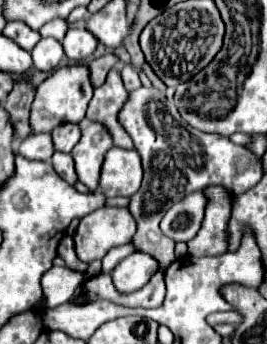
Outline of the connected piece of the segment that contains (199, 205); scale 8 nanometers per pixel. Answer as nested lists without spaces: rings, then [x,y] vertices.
[[[189,193],[161,219],[160,229],[173,241],[189,241],[197,235],[207,207],[205,193]]]

